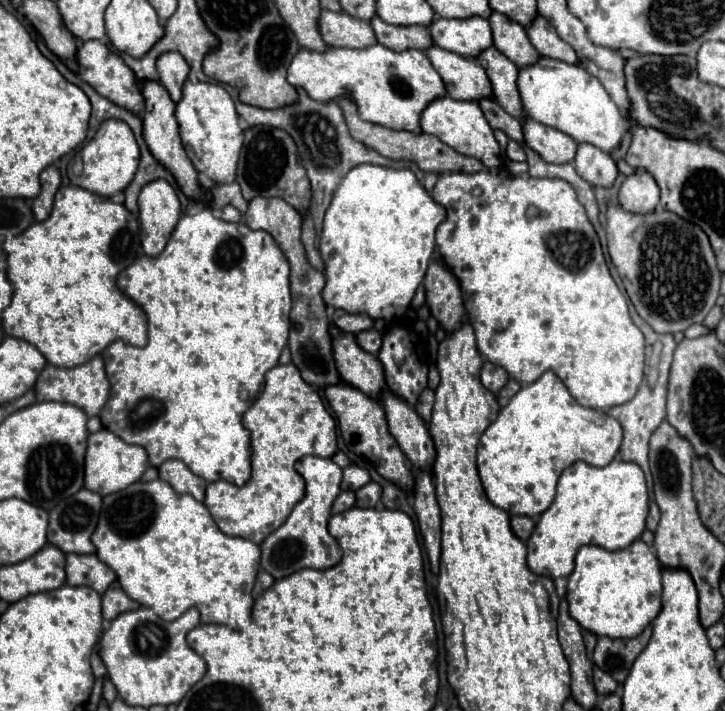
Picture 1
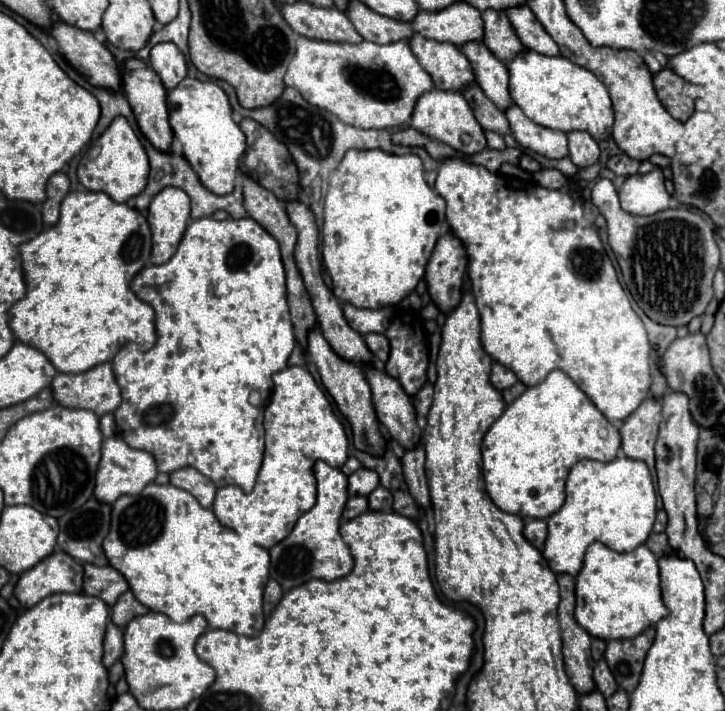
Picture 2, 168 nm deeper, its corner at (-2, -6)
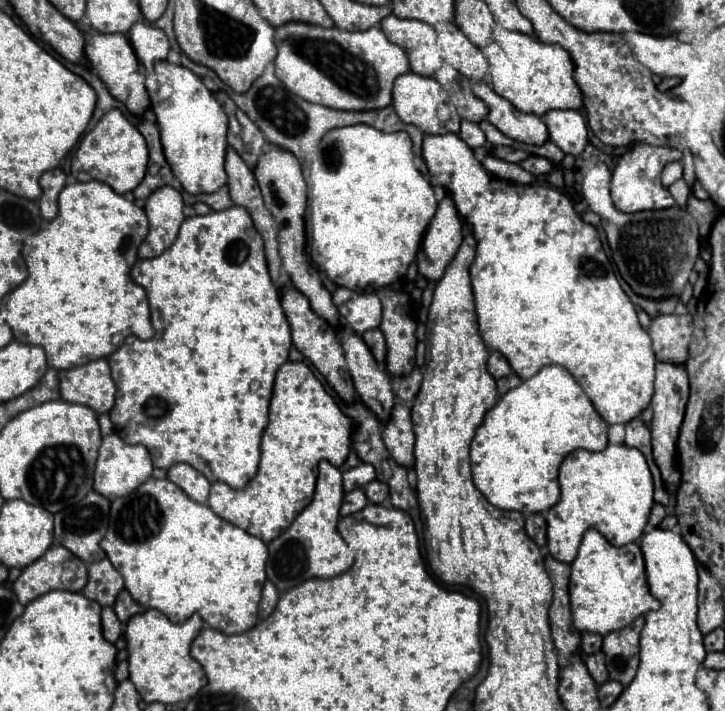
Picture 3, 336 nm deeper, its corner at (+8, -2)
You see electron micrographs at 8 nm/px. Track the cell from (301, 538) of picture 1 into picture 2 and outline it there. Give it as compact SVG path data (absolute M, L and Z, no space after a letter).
M325 462L315 464L315 478L317 478L317 502L315 506L305 512L293 532L275 544L269 554L271 554L271 578L277 580L283 588L283 592L289 592L313 578L321 580L337 580L347 576L353 570L353 556L349 552L349 546L343 542L339 534L339 524L341 524L341 514L347 502L347 476L339 468L331 468Z

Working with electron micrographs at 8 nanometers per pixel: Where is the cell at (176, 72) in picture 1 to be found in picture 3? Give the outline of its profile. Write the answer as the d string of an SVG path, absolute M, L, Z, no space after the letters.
M141 20L129 30L129 40L147 72L153 72L155 62L167 60L167 54L171 50L165 32L153 26L145 26Z

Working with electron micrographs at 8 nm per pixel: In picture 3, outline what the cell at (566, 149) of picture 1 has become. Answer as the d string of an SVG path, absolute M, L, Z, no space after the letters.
M475 82L473 92L477 98L481 98L489 106L487 120L497 130L501 130L505 136L509 136L517 142L535 144L535 146L545 144L545 140L549 138L543 118L539 118L535 114L519 112L509 100L505 100L497 92L493 92L487 82Z

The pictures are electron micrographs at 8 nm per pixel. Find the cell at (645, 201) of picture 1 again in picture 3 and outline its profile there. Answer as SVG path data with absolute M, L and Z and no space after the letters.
M637 144L631 152L627 152L615 172L613 172L613 180L611 180L611 198L613 204L621 210L621 212L639 212L639 210L659 210L659 208L669 208L673 202L673 196L669 194L669 190L661 184L659 178L649 178L645 174L645 158L649 154L659 154L661 160L679 160L681 154L677 150L665 150L665 148L653 148L647 144Z

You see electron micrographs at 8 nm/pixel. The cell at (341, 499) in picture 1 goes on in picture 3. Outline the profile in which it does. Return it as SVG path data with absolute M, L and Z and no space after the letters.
M353 490L353 492L345 494L345 498L343 498L343 504L341 504L341 516L349 516L349 514L361 510L363 506L367 506L365 492L363 492L363 490Z

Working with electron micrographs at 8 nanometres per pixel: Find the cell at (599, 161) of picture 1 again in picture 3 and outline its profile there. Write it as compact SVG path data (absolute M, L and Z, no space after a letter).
M551 110L545 114L549 140L565 154L579 156L587 146L587 126L577 110Z

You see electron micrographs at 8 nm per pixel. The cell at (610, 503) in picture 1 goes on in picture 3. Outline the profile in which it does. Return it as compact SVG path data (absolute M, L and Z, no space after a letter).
M609 444L601 452L575 450L559 468L559 502L545 512L549 554L565 564L577 556L583 532L595 528L613 546L639 540L653 506L653 478L643 454L625 444Z

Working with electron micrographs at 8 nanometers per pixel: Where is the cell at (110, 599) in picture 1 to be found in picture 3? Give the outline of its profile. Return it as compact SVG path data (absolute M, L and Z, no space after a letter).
M121 590L121 594L117 596L117 602L113 604L113 610L115 610L115 614L117 614L119 622L121 622L121 624L125 624L131 616L135 616L135 614L143 612L143 606L141 606L141 604L137 604L137 602L129 596L129 592L127 592L127 590Z

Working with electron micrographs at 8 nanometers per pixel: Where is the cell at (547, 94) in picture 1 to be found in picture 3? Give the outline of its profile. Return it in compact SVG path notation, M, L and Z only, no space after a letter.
M499 28L481 50L489 60L491 86L525 114L545 116L549 110L581 110L581 88L573 82L573 60L561 46L543 44L533 36Z

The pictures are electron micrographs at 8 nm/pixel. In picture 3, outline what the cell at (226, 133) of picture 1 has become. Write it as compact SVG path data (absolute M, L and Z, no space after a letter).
M167 60L155 64L155 72L147 74L145 86L151 96L151 108L161 130L165 158L189 194L217 192L227 182L227 116L203 80L185 66L173 66Z

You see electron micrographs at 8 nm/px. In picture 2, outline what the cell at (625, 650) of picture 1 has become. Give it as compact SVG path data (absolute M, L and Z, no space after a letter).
M647 628L635 638L607 642L605 660L611 666L611 672L615 674L617 684L629 694L639 684L643 660L647 656L647 650L651 648L653 638L655 638L655 628Z

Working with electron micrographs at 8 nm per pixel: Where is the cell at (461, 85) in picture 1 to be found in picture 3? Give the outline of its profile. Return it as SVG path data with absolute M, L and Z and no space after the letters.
M393 14L381 20L381 30L387 38L401 46L409 56L411 72L431 78L443 66L441 50L437 50L435 30L419 20L401 20Z

